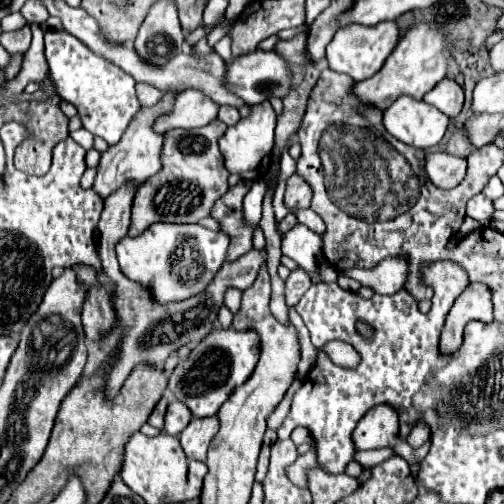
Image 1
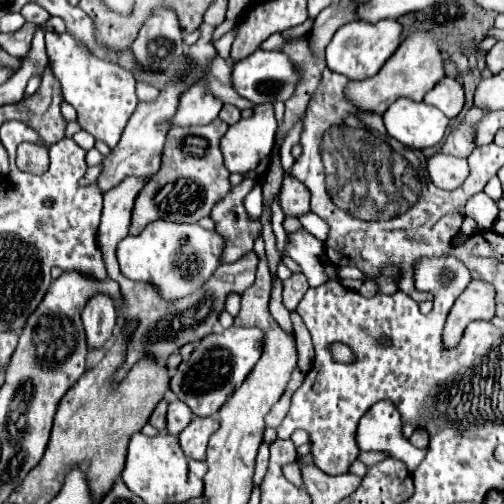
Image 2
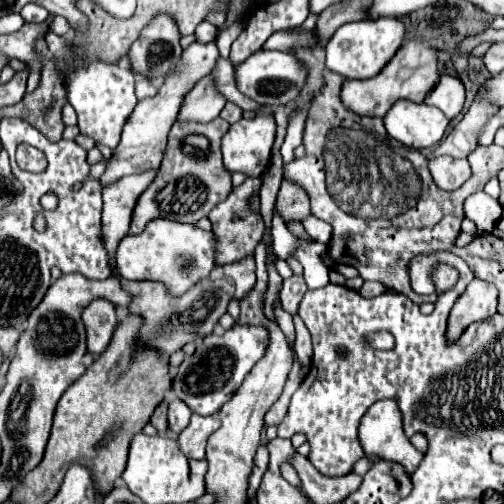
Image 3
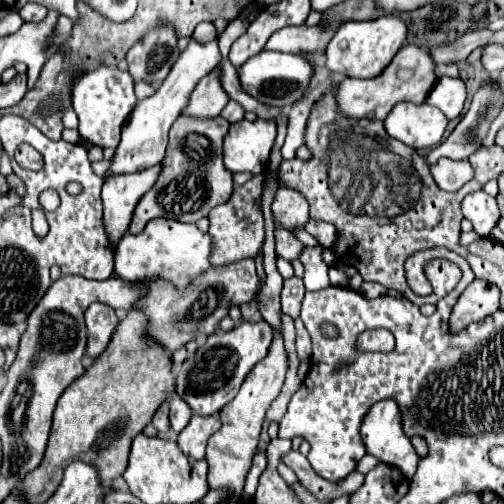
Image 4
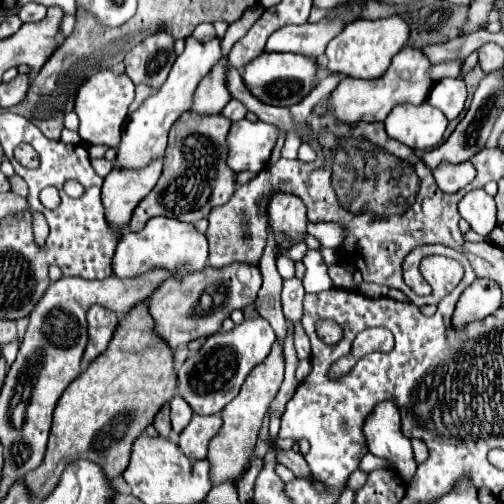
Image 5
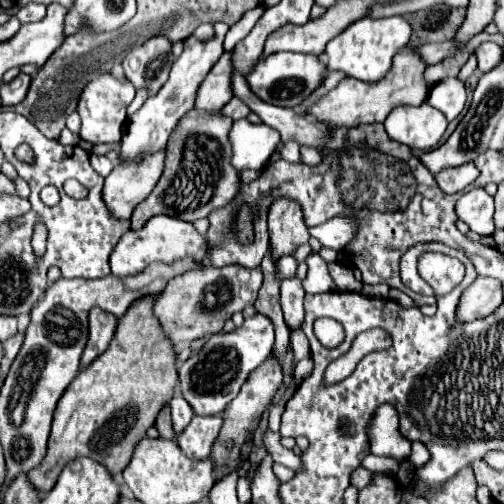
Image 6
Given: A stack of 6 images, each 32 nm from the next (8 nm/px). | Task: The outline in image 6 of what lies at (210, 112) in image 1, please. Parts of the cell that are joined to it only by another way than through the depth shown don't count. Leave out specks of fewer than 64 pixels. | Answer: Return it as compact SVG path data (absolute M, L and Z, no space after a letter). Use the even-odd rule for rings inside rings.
M224 52L198 88L198 110L222 110L232 98L232 52Z

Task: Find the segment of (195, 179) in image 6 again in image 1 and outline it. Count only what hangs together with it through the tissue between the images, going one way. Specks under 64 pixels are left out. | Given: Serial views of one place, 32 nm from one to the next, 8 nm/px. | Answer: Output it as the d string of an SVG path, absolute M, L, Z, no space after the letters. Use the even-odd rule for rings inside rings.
M220 120L202 128L174 128L164 134L162 170L148 178L134 196L130 236L140 236L154 222L192 224L210 216L212 204L228 192L230 172L224 166L224 158L218 150L218 138L226 132L226 124Z

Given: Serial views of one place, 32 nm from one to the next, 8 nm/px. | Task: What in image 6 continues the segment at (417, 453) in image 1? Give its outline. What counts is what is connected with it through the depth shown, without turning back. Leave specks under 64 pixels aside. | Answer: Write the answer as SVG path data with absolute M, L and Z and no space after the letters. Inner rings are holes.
M382 404L370 422L370 452L400 460L400 482L410 484L414 466L410 464L410 444L398 432L398 416L390 404Z

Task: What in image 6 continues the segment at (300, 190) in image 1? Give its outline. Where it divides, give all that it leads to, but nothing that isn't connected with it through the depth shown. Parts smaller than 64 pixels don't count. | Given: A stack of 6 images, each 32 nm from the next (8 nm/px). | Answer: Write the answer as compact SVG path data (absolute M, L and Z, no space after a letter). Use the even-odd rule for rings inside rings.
M274 200L268 214L270 232L270 258L274 264L282 256L290 256L298 246L310 240L310 234L302 220L302 210L294 200Z

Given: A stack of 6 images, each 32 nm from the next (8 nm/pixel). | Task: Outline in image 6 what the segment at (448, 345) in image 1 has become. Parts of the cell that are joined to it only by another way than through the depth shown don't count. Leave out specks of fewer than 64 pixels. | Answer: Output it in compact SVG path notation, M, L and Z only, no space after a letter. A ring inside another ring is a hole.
M478 276L464 292L458 304L458 320L470 322L478 318L486 318L502 304L502 288L498 280Z

